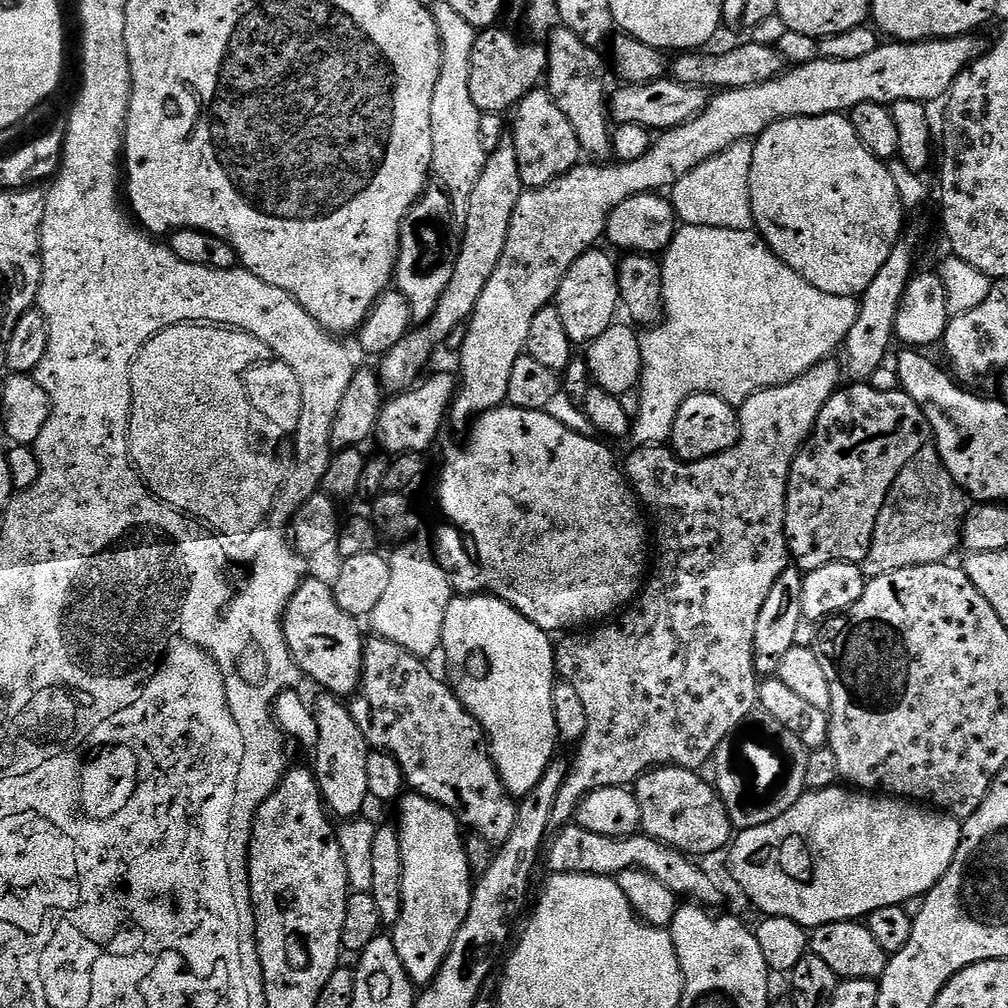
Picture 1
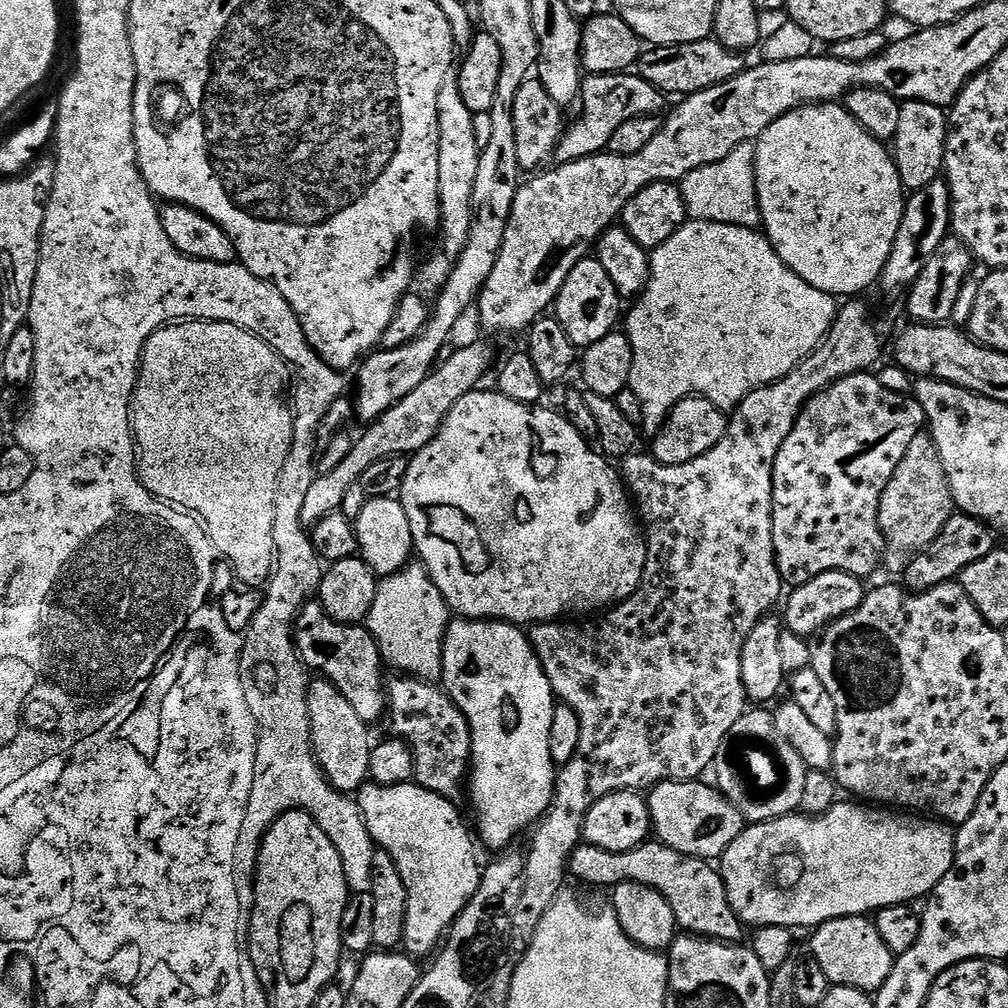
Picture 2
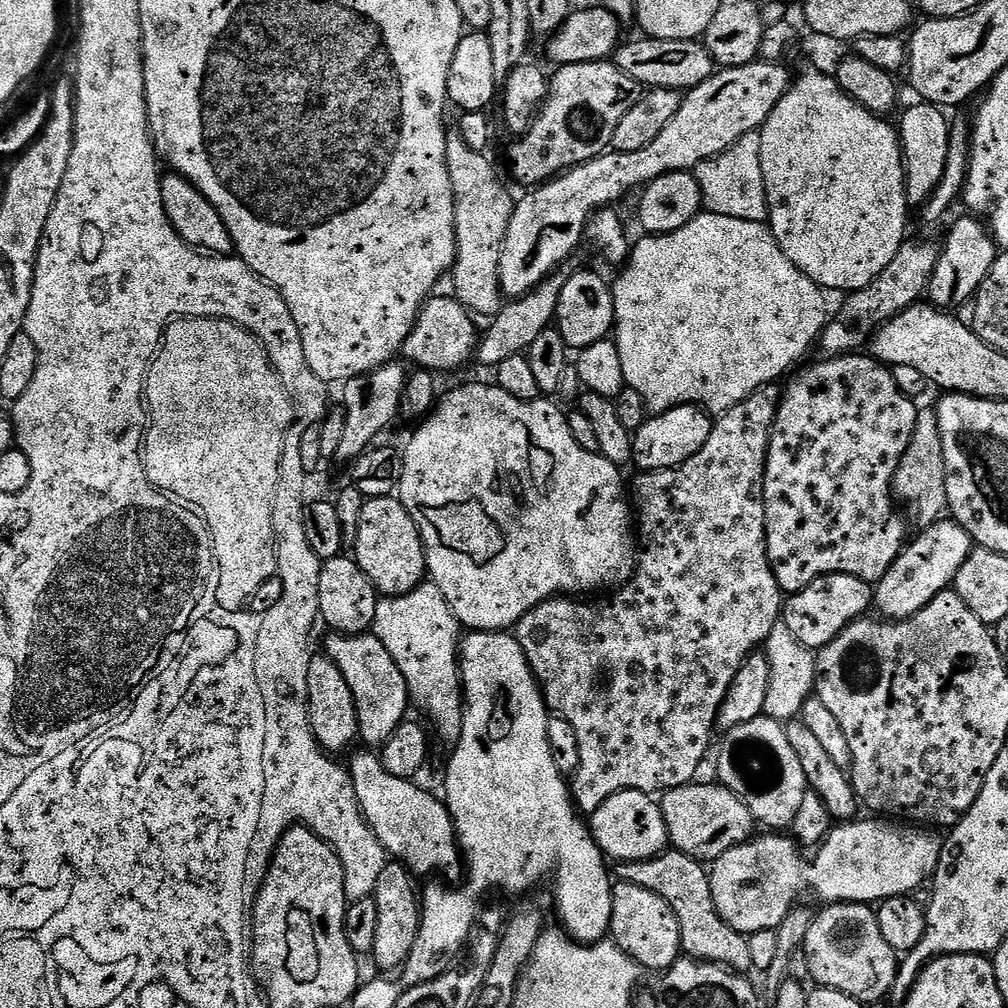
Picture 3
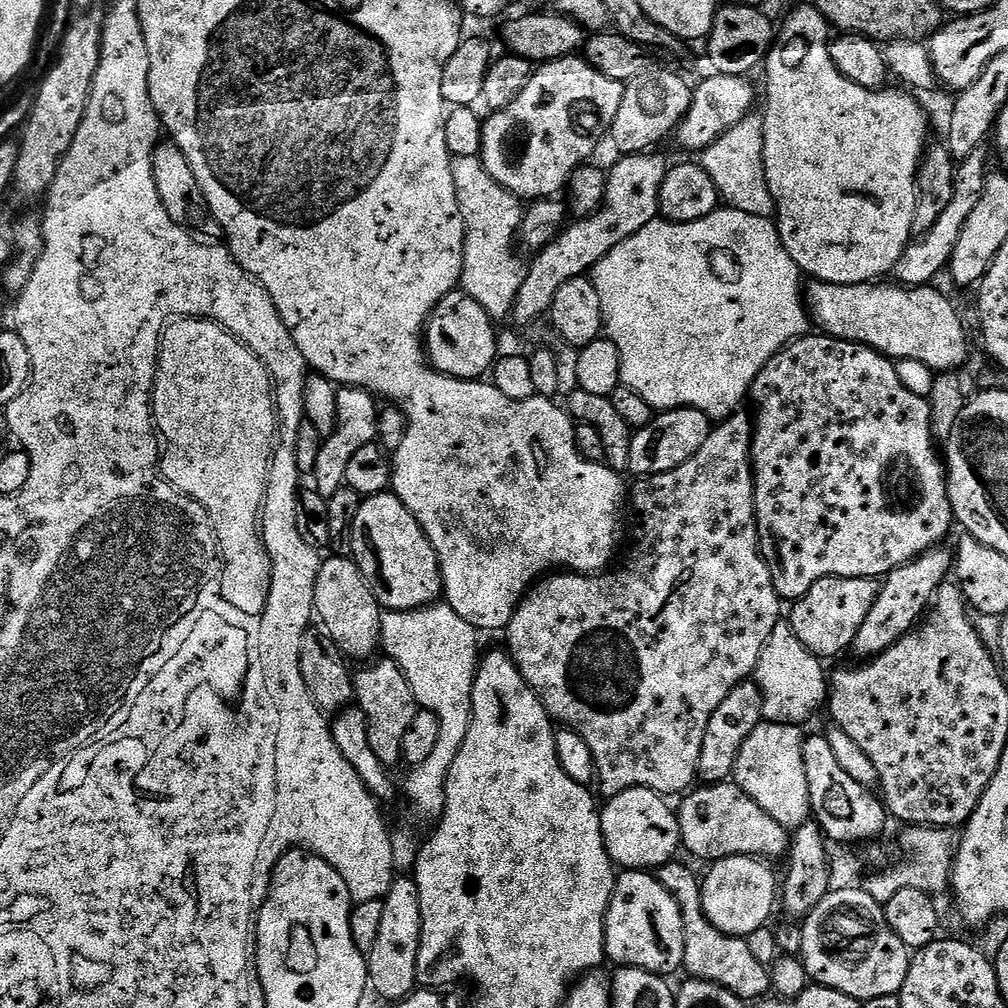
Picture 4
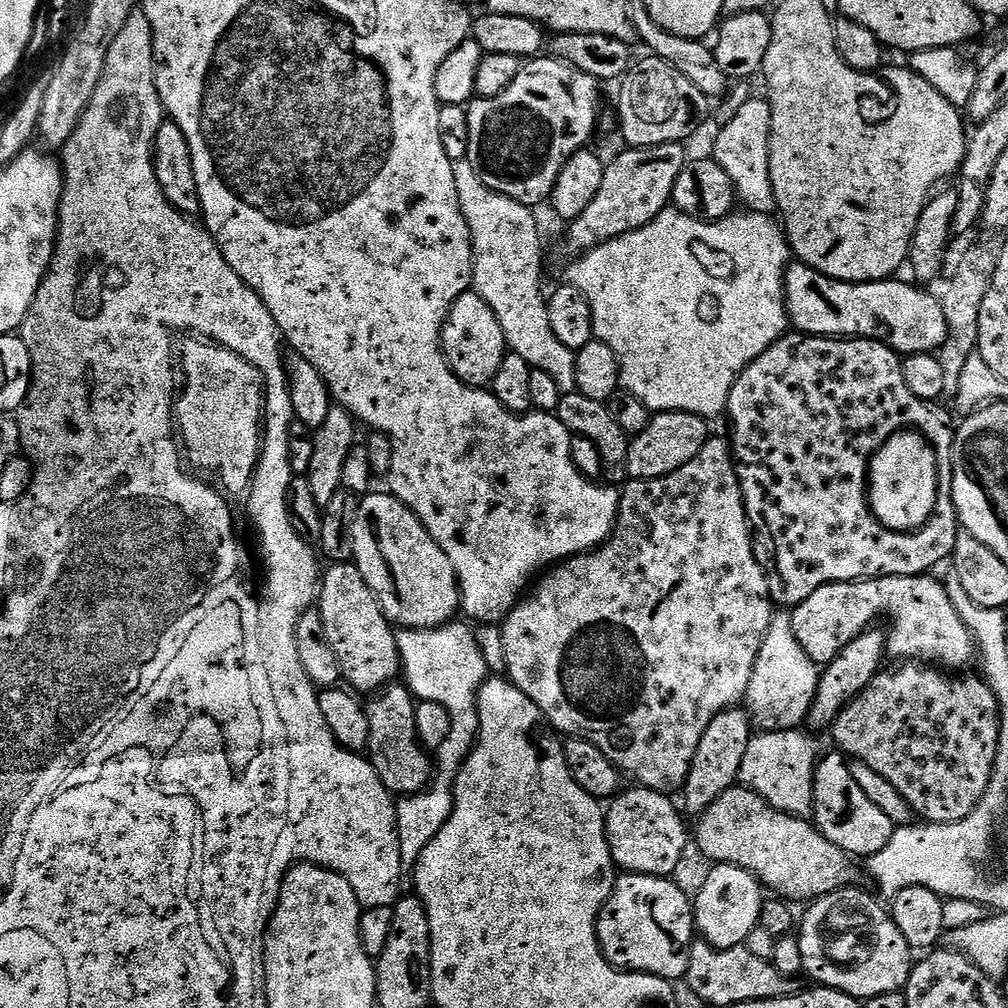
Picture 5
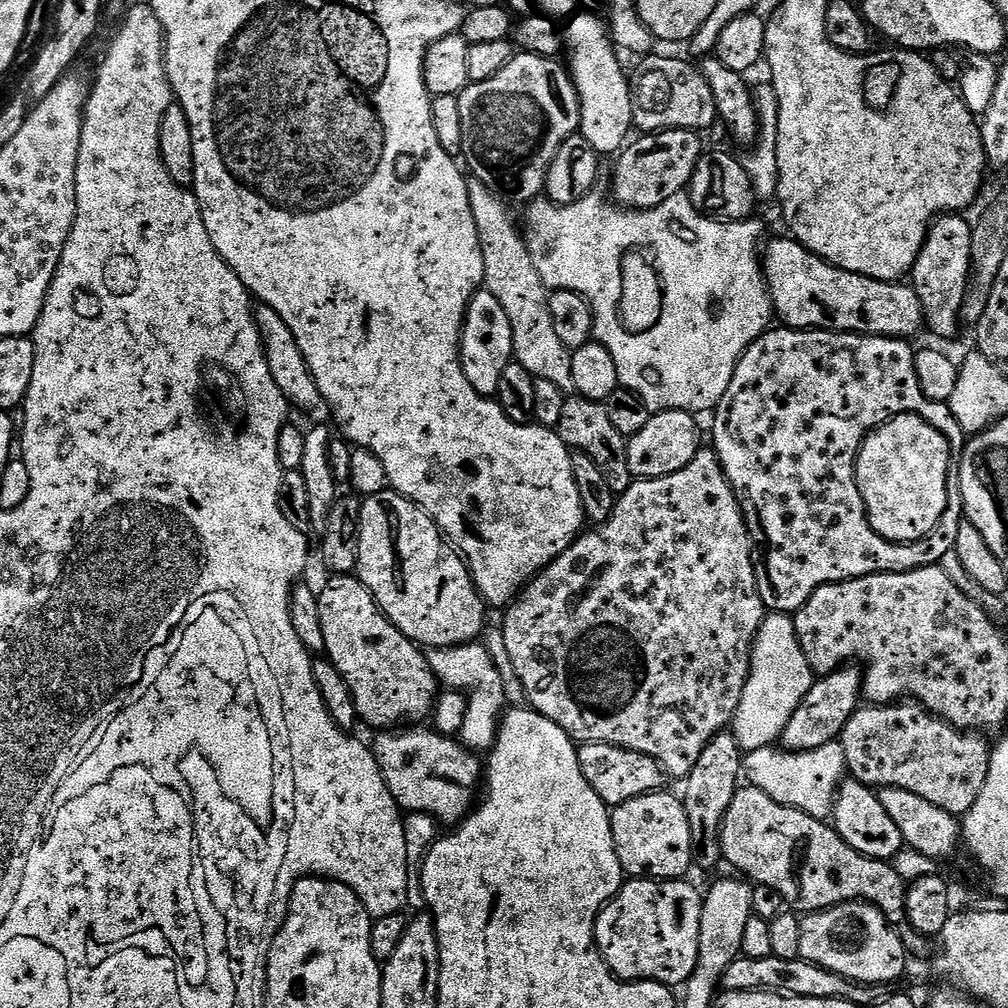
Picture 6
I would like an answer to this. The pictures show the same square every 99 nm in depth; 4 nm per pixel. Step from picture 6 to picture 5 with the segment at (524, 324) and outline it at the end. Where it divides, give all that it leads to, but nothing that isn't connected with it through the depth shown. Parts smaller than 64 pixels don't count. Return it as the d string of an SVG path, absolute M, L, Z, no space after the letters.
M457 160L452 165L454 170L454 186L458 186L458 202L462 206L462 214L468 223L472 239L472 287L480 297L494 310L509 349L514 354L526 358L530 367L546 370L554 382L558 382L558 390L562 394L576 391L576 353L570 350L554 334L550 327L550 310L544 292L544 244L540 241L540 224L529 205L514 202L514 198L506 198L506 194L498 194L498 190L490 190L486 182L474 170L474 166L466 160Z

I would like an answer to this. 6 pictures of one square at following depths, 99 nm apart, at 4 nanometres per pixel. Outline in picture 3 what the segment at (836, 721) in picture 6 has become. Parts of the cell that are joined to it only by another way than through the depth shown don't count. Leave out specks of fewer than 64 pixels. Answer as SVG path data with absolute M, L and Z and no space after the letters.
M951 518L937 520L927 525L920 537L909 539L904 549L894 558L894 566L886 570L886 574L874 588L874 608L881 617L889 620L905 620L918 610L930 606L938 594L949 591L956 583L958 570L962 570L962 562L972 553L974 541L970 533Z

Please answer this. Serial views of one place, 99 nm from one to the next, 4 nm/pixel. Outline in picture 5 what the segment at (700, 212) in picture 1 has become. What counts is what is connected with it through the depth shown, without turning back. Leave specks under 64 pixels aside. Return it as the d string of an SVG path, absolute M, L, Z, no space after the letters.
M763 95L752 96L749 100L744 100L736 108L736 113L725 122L720 128L720 133L716 136L716 141L712 144L711 159L726 170L734 190L736 199L747 211L761 212L767 216L772 216L777 211L776 199L774 198L774 186L770 182L770 134L772 133L772 107L768 105L767 99Z

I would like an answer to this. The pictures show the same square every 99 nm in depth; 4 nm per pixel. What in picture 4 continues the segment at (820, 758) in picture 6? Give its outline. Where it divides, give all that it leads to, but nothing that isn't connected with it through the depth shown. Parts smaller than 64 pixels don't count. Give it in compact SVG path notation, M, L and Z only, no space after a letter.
M761 722L746 738L738 754L734 782L742 791L754 798L774 822L783 828L795 830L809 823L812 816L810 786L806 782L806 766L802 760L805 733L795 724L769 724Z

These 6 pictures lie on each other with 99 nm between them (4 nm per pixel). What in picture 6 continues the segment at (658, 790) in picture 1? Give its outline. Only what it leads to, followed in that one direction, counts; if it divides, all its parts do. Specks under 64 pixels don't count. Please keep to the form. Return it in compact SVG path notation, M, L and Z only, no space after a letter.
M757 788L736 789L720 827L720 854L725 865L737 868L753 885L769 888L797 913L863 902L872 904L889 921L904 920L906 882L889 861L858 854L831 823L782 806Z

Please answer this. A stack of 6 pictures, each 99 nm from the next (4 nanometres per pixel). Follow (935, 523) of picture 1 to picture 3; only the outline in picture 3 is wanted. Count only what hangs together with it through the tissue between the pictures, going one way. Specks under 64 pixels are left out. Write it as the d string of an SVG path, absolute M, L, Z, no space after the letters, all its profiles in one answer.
M934 418L917 419L914 434L910 438L910 446L906 446L906 454L902 454L896 476L892 479L895 499L901 505L904 503L916 515L920 526L935 524L948 512L945 484L945 448L942 446L941 426Z

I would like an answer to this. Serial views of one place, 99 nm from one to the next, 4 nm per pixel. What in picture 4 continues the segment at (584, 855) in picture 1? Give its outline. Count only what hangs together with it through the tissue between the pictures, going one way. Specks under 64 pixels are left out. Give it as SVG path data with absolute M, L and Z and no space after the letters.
M681 862L663 864L655 869L654 875L657 880L670 890L670 894L678 902L682 910L682 922L686 934L686 950L684 951L683 971L691 979L714 982L730 994L745 1002L759 1002L772 992L772 973L769 965L758 962L754 953L750 950L747 939L742 936L731 936L722 930L718 930L706 918L706 910L702 906L702 880L695 876L686 865Z

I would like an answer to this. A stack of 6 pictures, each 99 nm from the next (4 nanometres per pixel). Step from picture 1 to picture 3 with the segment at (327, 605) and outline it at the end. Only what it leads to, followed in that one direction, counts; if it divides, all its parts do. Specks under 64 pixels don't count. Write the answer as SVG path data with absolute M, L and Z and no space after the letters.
M332 634L329 637L323 651L336 663L338 670L342 670L346 683L350 685L350 694L354 694L360 723L359 739L365 740L368 743L365 745L368 746L383 746L390 738L390 734L394 734L394 730L398 730L398 726L404 723L409 715L410 697L406 678L402 678L402 670L398 670L394 658L390 658L386 646L378 642L375 634L359 636Z

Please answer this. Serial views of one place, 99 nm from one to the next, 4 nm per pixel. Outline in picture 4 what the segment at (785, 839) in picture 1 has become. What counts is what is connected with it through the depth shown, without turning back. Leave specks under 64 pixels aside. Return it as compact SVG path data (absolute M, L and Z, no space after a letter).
M731 856L709 867L708 877L702 880L702 906L712 925L731 936L747 938L769 923L772 911L778 908L778 876L768 864L754 856Z

